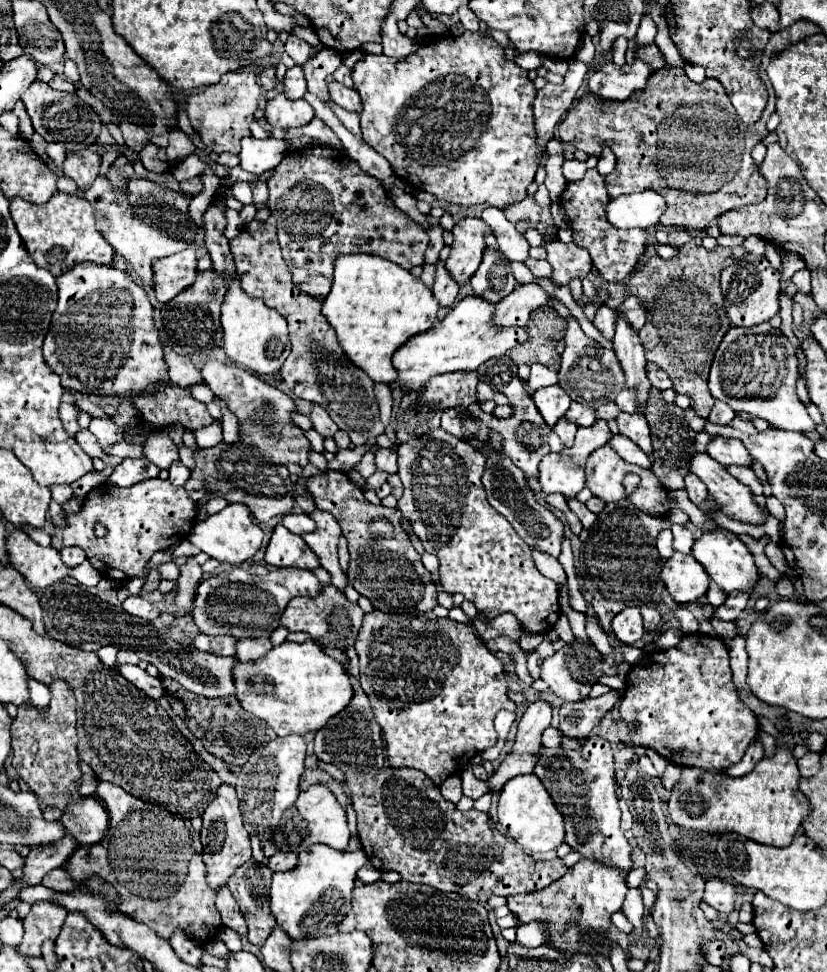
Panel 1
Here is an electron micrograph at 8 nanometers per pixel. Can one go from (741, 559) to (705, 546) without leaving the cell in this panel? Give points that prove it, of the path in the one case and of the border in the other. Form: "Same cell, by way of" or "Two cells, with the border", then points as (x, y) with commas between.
Same cell, by way of (725, 552)

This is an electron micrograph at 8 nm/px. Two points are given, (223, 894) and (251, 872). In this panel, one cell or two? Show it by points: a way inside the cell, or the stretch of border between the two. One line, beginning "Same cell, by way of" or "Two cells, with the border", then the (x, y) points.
Two cells, with the border (227, 886), (232, 892), (234, 899), (238, 902), (242, 915), (244, 915), (245, 922), (247, 923), (247, 936)

